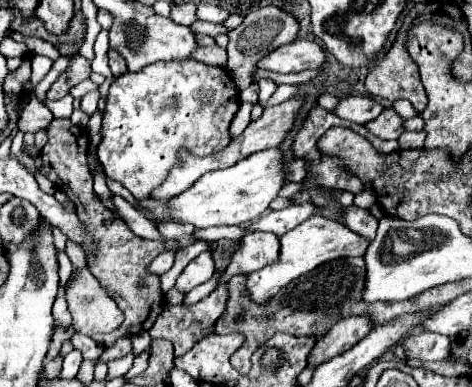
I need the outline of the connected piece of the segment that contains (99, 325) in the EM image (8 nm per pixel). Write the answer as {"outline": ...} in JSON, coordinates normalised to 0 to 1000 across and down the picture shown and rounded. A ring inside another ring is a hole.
{"outline":[[[180,690],[142,747],[155,850],[176,866],[235,860],[261,835],[261,804]]]}

